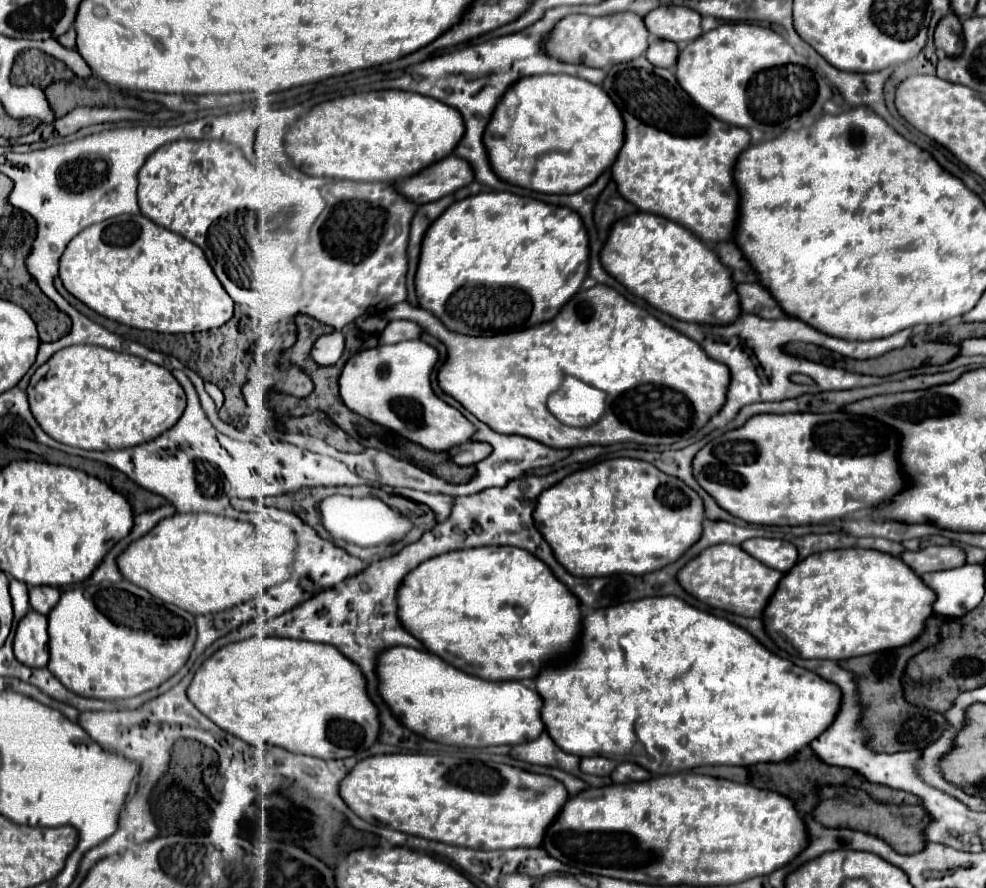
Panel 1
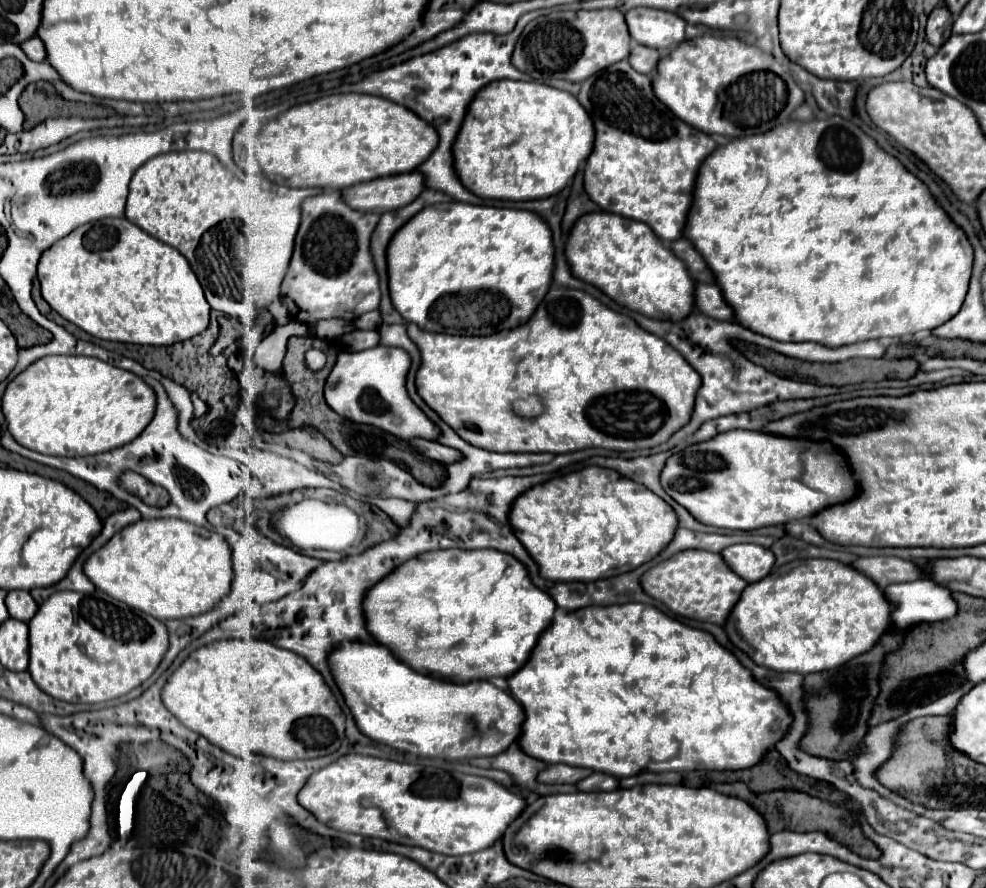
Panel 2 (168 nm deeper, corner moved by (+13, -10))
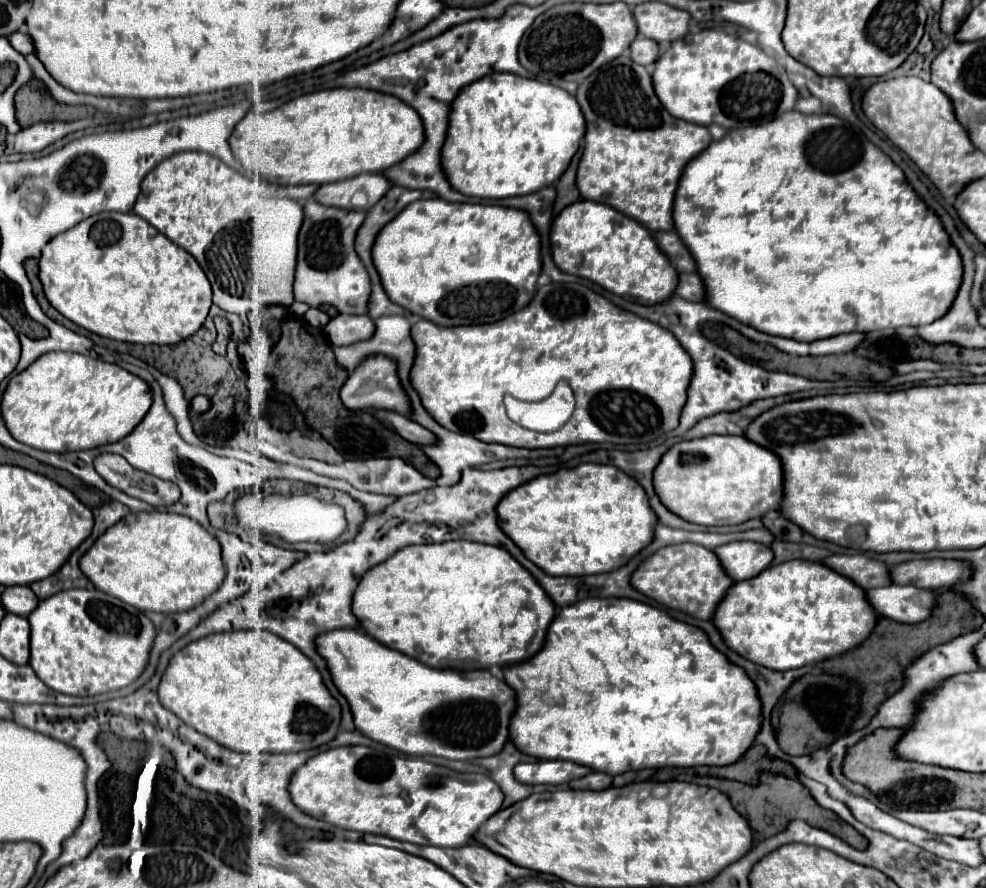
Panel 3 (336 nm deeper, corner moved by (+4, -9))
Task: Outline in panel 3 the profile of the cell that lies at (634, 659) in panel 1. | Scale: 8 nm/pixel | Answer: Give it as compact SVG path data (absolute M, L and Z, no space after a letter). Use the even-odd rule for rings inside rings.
M586 598L562 608L548 628L548 636L542 650L534 654L534 658L528 658L526 662L518 662L514 666L506 666L502 670L504 670L504 682L516 690L516 710L510 720L510 740L522 754L540 760L570 760L588 766L592 770L606 772L610 776L628 772L630 768L642 770L642 768L662 768L662 766L688 768L700 764L706 766L734 764L750 748L762 722L760 700L752 680L746 676L742 668L728 662L722 652L714 650L714 646L706 638L706 632L702 632L696 626L674 620L660 608L630 598Z

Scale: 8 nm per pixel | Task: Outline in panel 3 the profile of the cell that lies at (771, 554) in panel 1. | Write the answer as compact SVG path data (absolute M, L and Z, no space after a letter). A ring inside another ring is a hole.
M730 542L714 548L714 554L718 554L722 568L730 574L730 578L734 578L734 582L754 578L774 558L770 546L756 542Z

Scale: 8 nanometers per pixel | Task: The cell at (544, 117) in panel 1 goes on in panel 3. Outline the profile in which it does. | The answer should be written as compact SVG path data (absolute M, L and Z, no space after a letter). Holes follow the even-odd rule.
M508 72L484 76L458 92L448 116L446 142L442 146L442 170L454 190L476 198L508 198L536 192L554 184L576 154L586 132L584 114L572 94L538 80Z

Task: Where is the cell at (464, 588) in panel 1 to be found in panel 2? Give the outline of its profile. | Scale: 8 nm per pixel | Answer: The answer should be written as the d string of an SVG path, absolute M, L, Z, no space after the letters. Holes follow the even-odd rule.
M443 549L443 551L431 551L431 553L423 553L419 555L417 559L411 559L407 563L403 563L399 569L395 569L391 575L387 575L383 581L379 581L377 585L373 585L373 589L367 593L365 597L365 615L367 615L367 629L369 633L375 637L377 643L385 645L387 649L391 649L397 659L401 659L403 663L407 663L409 667L413 667L415 671L419 673L427 673L431 677L443 677L451 683L471 683L475 679L481 679L481 681L487 681L491 677L511 677L515 675L529 659L539 635L551 625L553 621L553 613L555 613L557 605L553 603L553 599L537 589L525 567L511 555L505 555L501 551L495 551L495 549L477 549L477 551L461 551L461 549Z

